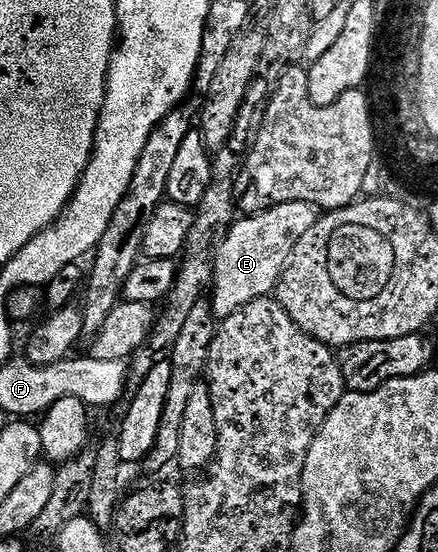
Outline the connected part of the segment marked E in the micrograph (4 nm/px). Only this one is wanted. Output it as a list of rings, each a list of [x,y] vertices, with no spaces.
[[[305,202],[275,204],[272,208],[265,209],[264,212],[247,214],[236,219],[228,231],[228,236],[221,242],[221,248],[216,252],[214,283],[209,289],[209,303],[211,311],[215,313],[216,317],[229,317],[237,310],[244,308],[249,302],[270,297],[279,287],[283,270],[291,261],[291,255],[301,238],[301,234],[305,234],[305,230],[312,228],[316,219],[317,209],[315,205]]]

